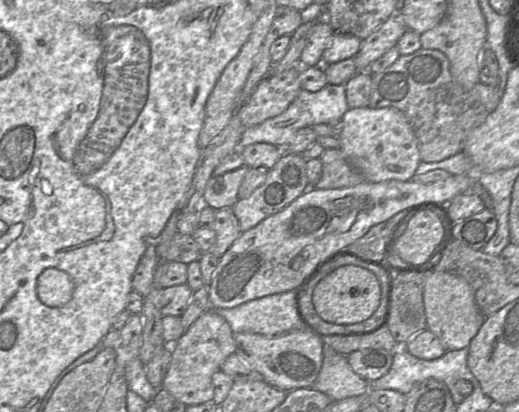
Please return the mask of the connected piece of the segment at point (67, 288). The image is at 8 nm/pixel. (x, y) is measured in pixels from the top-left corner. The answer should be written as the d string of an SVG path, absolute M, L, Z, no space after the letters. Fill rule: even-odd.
M48 268L37 279L37 294L41 302L49 307L67 304L74 292L74 282L66 272Z

